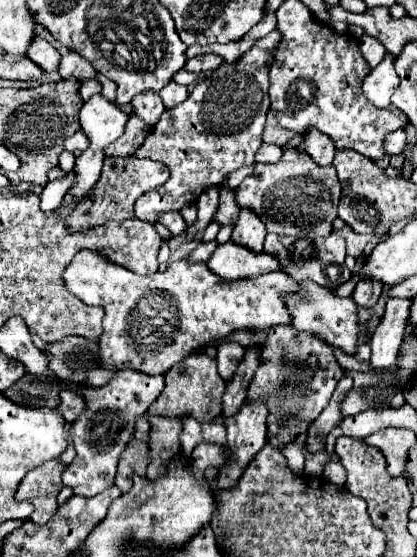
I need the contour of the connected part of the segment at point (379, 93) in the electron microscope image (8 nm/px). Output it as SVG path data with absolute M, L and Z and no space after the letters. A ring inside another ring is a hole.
M387 52L381 64L373 68L371 74L363 80L365 96L379 108L387 108L391 104L391 96L399 86L399 78L395 74L393 62L395 62L395 56Z

